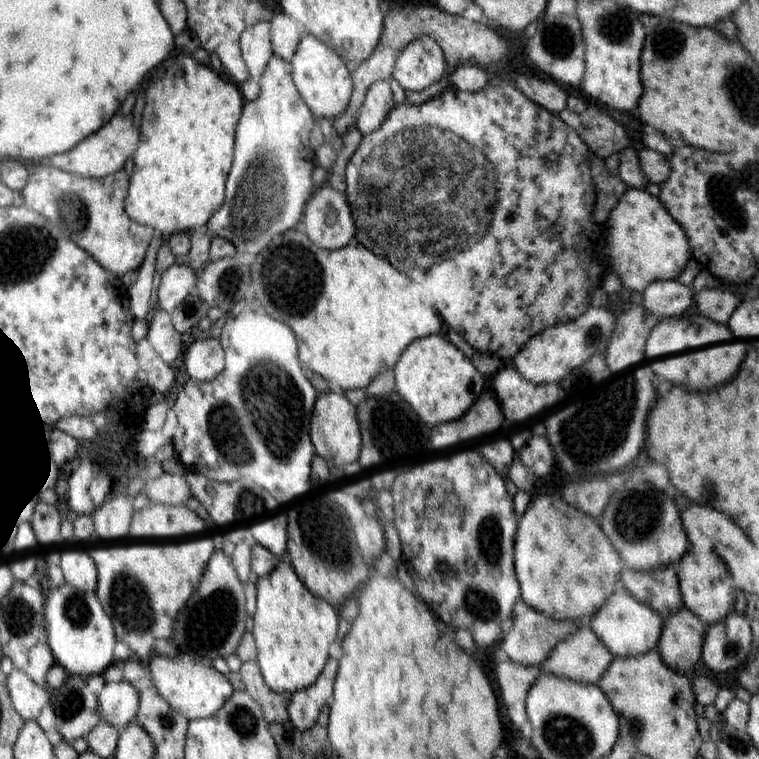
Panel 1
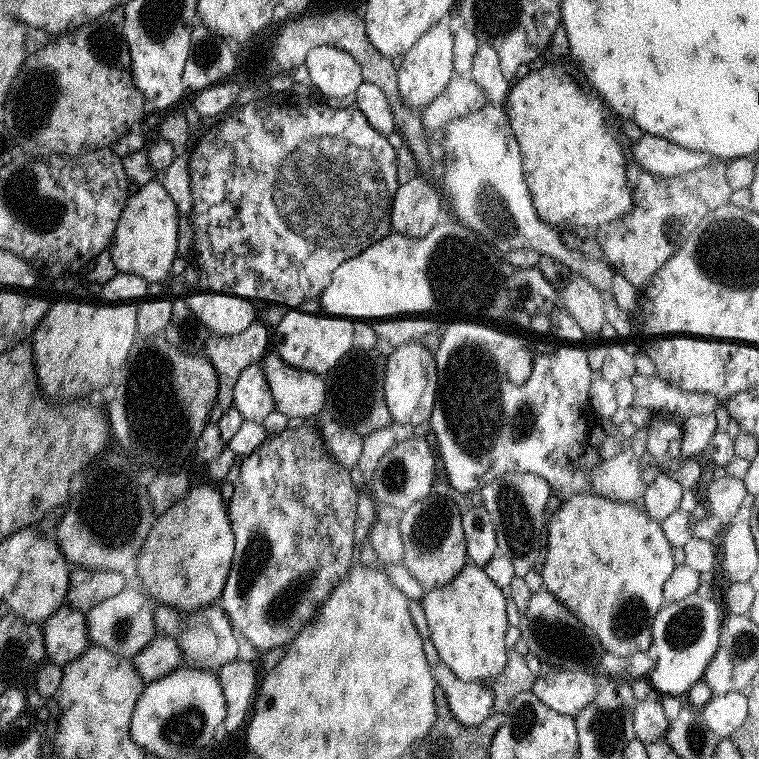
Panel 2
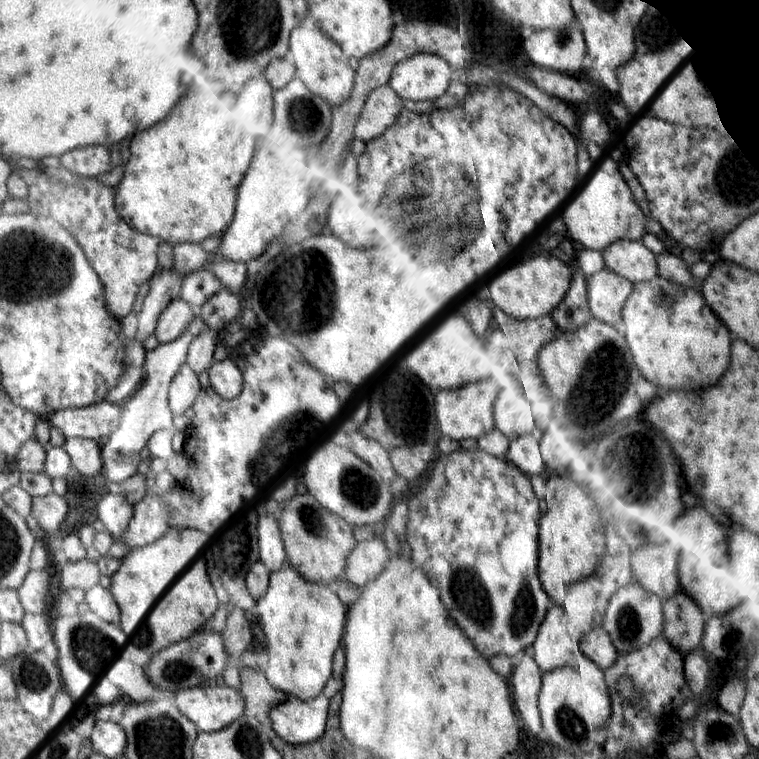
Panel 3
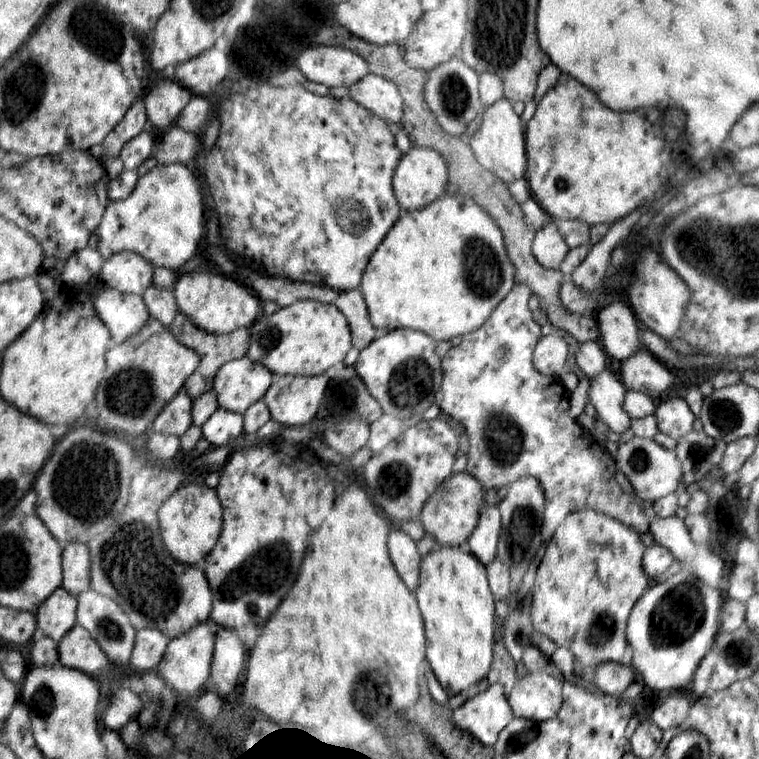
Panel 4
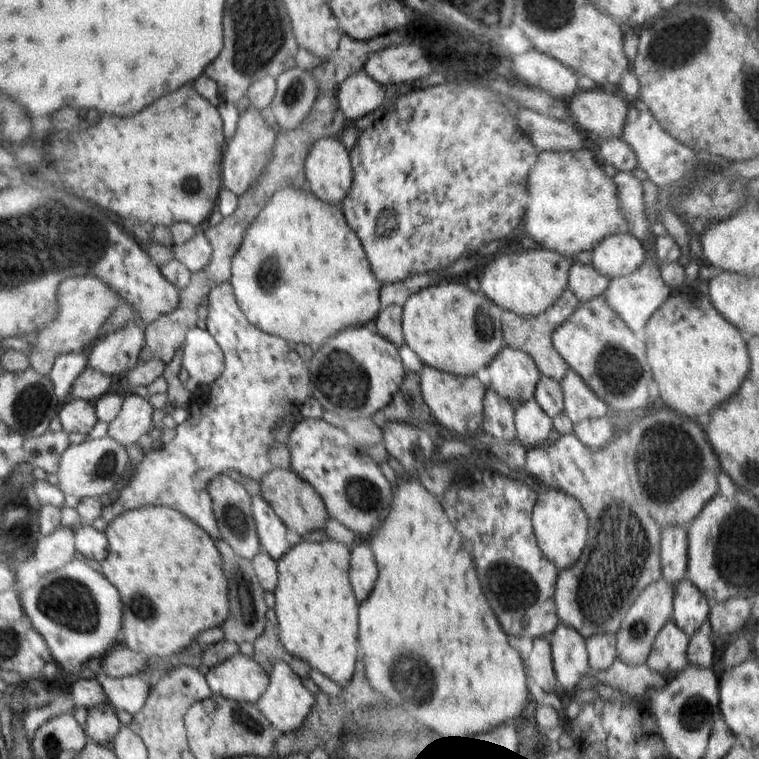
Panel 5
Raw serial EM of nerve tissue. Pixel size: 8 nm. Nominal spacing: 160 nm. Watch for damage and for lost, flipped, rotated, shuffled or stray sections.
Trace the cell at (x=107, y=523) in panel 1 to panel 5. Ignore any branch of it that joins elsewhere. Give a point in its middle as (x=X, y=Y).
(x=88, y=470)

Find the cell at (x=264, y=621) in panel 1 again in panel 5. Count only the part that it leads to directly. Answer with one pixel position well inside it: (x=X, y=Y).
(x=317, y=611)

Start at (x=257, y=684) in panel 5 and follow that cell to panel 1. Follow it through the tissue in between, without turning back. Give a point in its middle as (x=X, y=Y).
(x=196, y=691)

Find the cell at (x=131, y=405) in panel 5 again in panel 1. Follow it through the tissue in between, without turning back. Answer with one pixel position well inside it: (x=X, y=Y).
(x=166, y=341)

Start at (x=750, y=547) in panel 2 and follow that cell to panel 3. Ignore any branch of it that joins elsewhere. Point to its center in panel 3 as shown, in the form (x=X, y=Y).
(x=32, y=594)

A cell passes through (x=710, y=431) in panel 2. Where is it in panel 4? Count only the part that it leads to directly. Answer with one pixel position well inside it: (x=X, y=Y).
(x=673, y=418)

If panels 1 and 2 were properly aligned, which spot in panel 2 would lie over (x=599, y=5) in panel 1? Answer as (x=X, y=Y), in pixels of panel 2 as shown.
(x=169, y=5)

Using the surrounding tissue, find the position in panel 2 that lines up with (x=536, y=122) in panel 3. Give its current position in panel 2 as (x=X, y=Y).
(x=227, y=141)

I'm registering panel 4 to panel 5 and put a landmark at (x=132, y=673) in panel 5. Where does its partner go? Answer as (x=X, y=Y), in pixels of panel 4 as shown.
(x=624, y=689)

